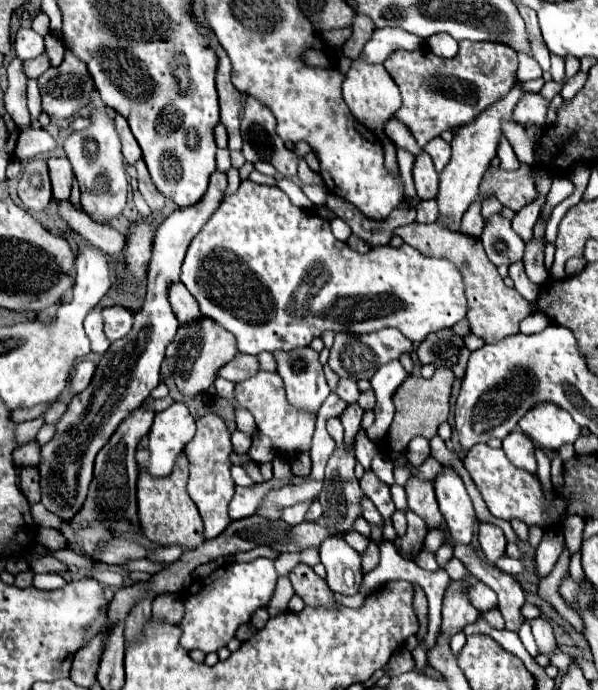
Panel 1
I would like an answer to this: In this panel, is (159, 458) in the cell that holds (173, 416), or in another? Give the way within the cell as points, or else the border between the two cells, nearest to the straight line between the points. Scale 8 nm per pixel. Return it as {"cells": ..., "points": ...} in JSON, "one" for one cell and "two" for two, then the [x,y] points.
{"cells":"one","points":[[163,447]]}

